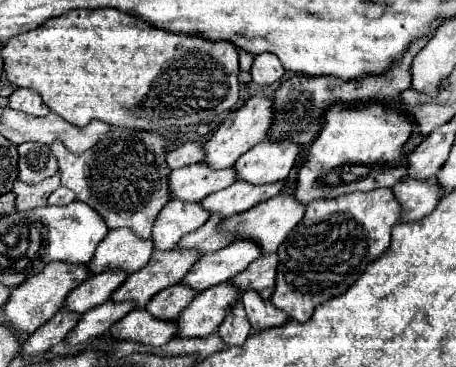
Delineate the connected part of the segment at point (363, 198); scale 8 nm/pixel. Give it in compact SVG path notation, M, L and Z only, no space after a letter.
M376 188L374 192L354 192L342 198L322 198L322 202L306 204L306 214L300 224L292 228L288 238L278 248L278 280L272 304L284 310L292 320L306 322L314 308L322 302L344 294L364 272L370 262L374 262L390 244L390 230L400 222L400 204L394 198L392 188Z

